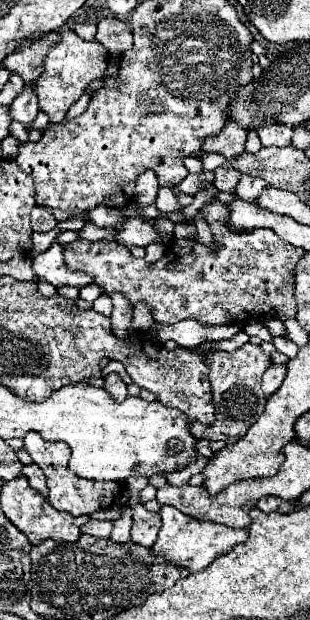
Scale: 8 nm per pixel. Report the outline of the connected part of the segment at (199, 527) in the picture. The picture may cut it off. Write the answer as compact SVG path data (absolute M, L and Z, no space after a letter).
M162 507L160 515L162 515L162 529L160 529L158 541L152 547L154 553L162 553L168 561L172 561L192 573L202 571L218 555L228 553L234 545L244 543L248 537L248 529L232 529L232 527L218 525L218 523L204 523L190 515L184 515L176 507Z

